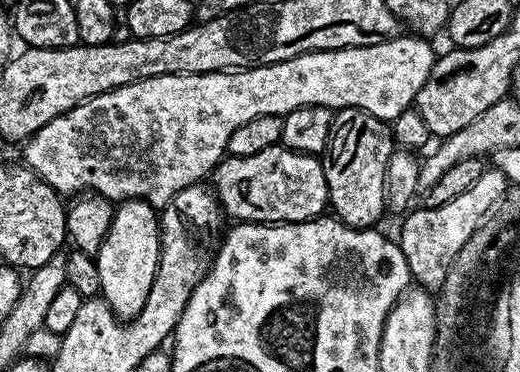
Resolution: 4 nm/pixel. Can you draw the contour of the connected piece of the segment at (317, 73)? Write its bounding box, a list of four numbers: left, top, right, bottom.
[26,36,437,208]

